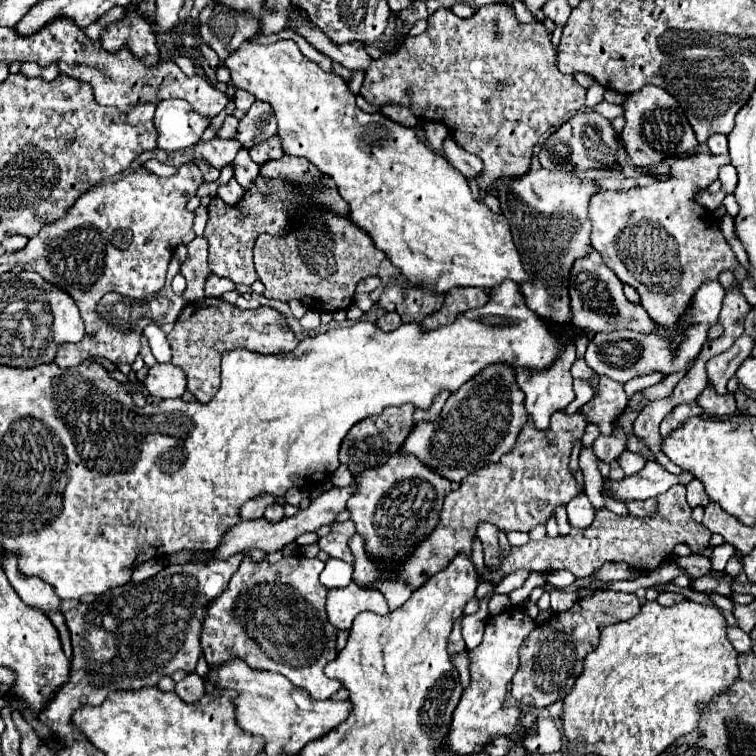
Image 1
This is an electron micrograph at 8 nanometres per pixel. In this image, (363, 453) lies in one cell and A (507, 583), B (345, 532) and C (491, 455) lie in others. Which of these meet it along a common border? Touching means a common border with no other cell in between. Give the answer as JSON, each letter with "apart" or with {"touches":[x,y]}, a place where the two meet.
{"A":"apart","B":"apart","C":{"touches":[407,436]}}

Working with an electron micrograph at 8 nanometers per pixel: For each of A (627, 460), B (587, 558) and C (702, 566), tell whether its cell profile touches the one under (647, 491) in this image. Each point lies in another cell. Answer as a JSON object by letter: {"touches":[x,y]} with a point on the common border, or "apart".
{"A":{"touches":[638,471]},"B":{"touches":[670,488]},"C":"apart"}

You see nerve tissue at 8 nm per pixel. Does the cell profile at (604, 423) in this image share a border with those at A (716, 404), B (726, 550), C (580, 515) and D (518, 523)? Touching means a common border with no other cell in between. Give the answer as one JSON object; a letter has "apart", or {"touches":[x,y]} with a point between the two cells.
{"A":"apart","B":"apart","C":"apart","D":{"touches":[584,416]}}

